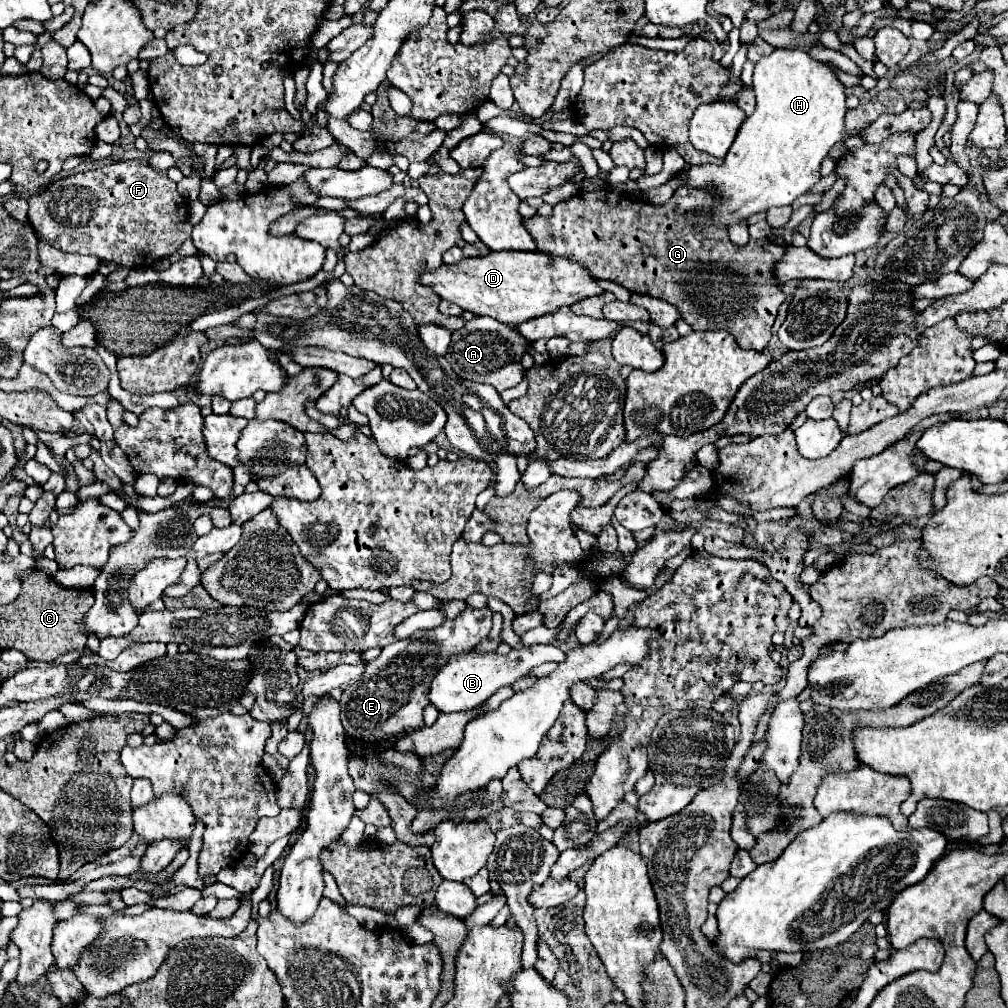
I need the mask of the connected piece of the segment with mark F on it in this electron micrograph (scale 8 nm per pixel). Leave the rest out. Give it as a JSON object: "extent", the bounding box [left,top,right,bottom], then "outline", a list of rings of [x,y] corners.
{"extent":[28,160,192,268],"outline":[[[148,160],[112,162],[102,168],[56,180],[44,192],[30,196],[28,204],[30,224],[58,250],[98,256],[102,260],[112,260],[128,268],[146,268],[160,258],[172,256],[192,230],[192,224],[188,222],[188,200],[178,194],[176,182],[168,178],[168,172],[152,168]]]}

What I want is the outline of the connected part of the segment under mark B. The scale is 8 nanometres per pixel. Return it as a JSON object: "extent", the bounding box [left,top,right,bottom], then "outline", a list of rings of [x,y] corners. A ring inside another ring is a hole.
{"extent":[430,644,566,712],"outline":[[[550,644],[534,645],[522,648],[522,650],[512,650],[510,654],[498,654],[498,652],[476,652],[468,650],[460,656],[450,656],[448,664],[438,670],[434,676],[434,682],[430,686],[430,702],[440,710],[440,712],[462,712],[462,710],[472,710],[480,704],[484,704],[498,688],[510,686],[516,680],[524,678],[530,668],[539,666],[544,662],[562,662],[566,654],[558,650],[556,646],[552,648]]]}

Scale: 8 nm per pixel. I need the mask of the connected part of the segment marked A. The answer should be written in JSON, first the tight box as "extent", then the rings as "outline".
{"extent":[446,316,528,392],"outline":[[[478,316],[470,320],[464,330],[452,334],[452,344],[446,354],[446,360],[450,362],[452,370],[472,382],[492,384],[498,392],[504,392],[512,386],[518,386],[522,380],[522,364],[520,358],[524,354],[524,346],[528,342],[506,324],[500,324],[498,320],[492,320],[488,316]]]}

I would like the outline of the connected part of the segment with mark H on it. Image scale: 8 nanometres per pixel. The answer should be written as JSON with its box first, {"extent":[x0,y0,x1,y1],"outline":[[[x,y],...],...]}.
{"extent":[688,48,846,224],"outline":[[[774,48],[770,56],[760,58],[754,68],[752,90],[756,94],[756,110],[740,126],[738,136],[724,158],[724,164],[692,166],[688,172],[688,186],[704,190],[712,186],[714,194],[722,196],[722,204],[712,208],[714,220],[722,224],[746,220],[748,216],[768,210],[772,206],[790,206],[798,196],[808,194],[812,186],[820,180],[820,162],[828,156],[830,148],[846,136],[846,86],[828,62],[814,60],[806,50]]]}

